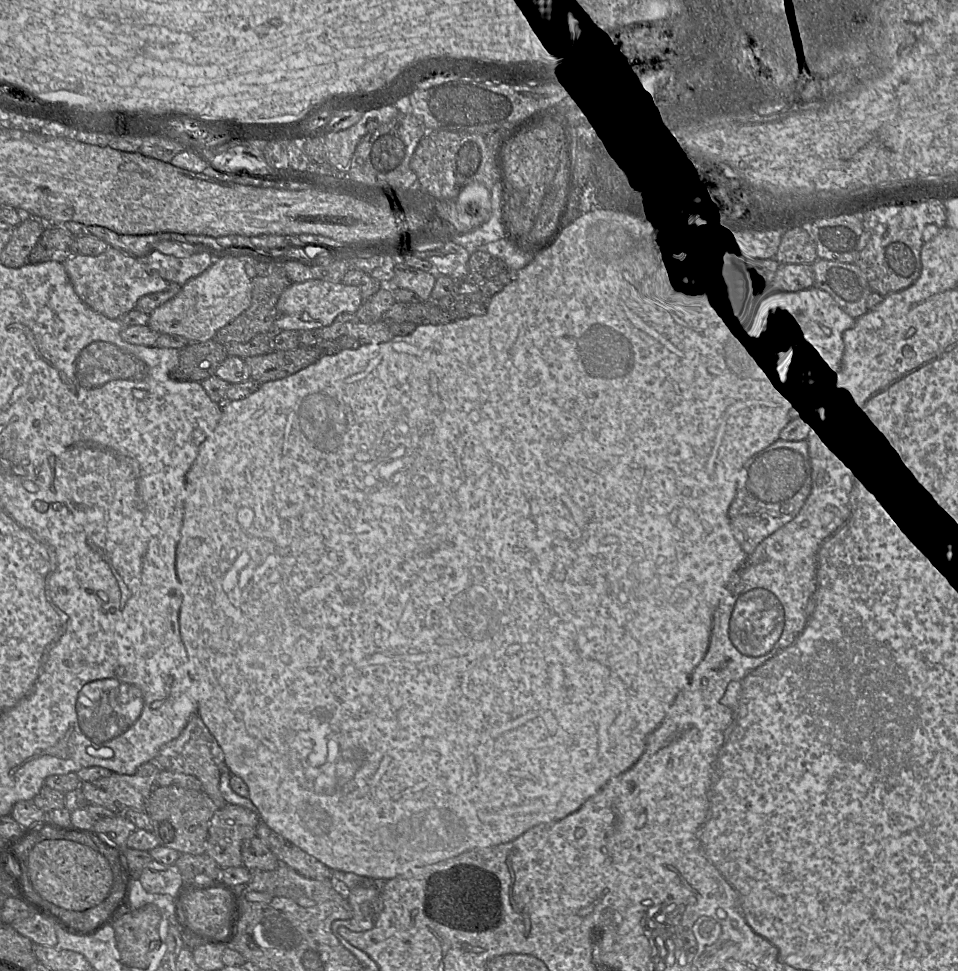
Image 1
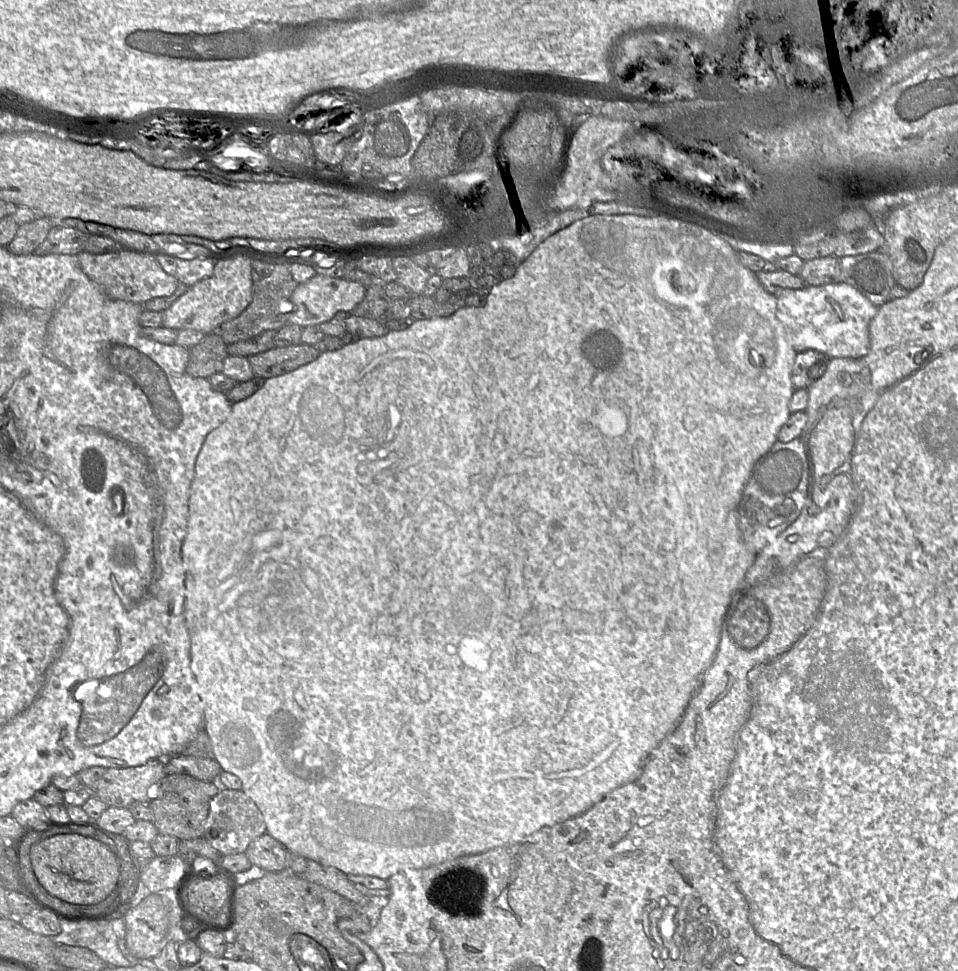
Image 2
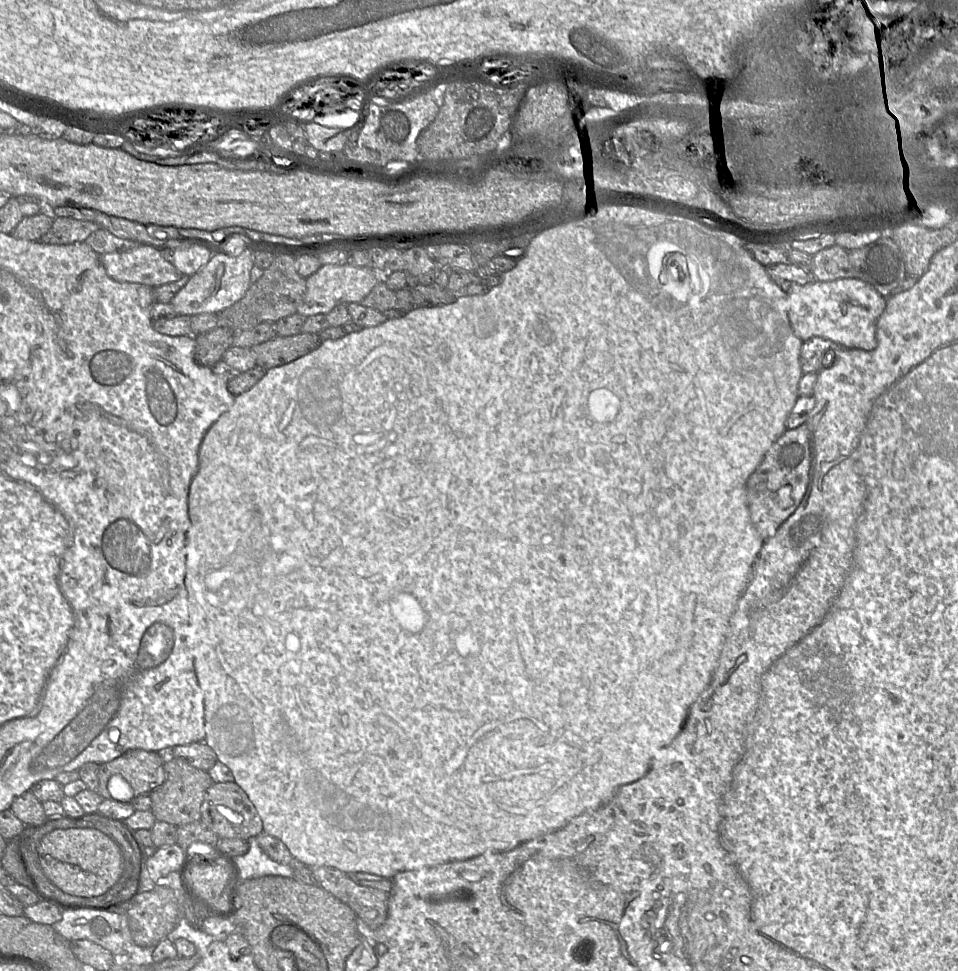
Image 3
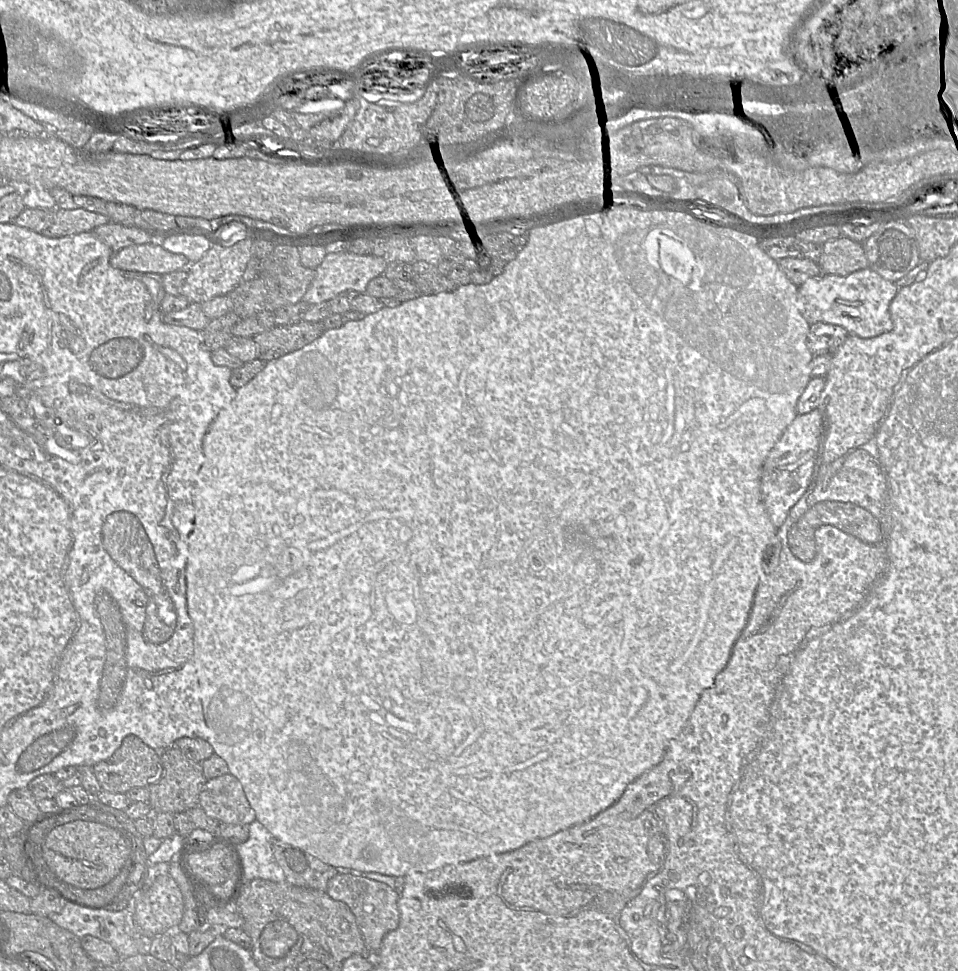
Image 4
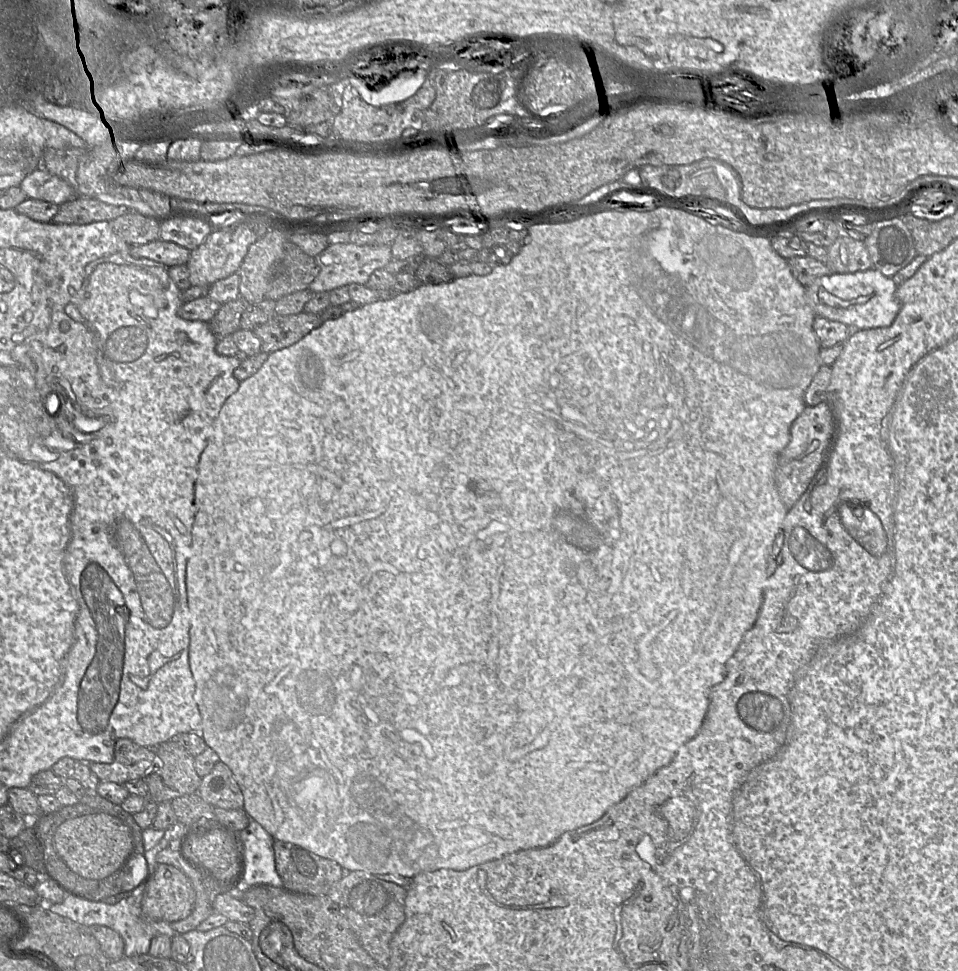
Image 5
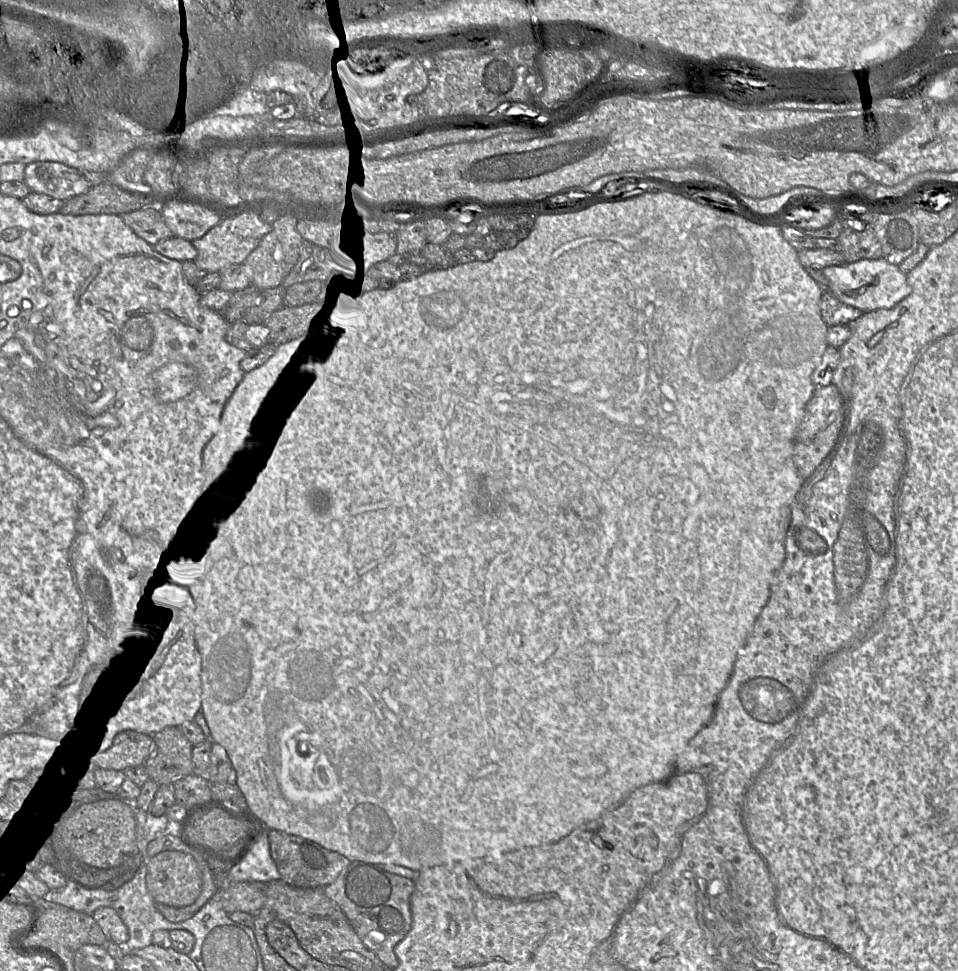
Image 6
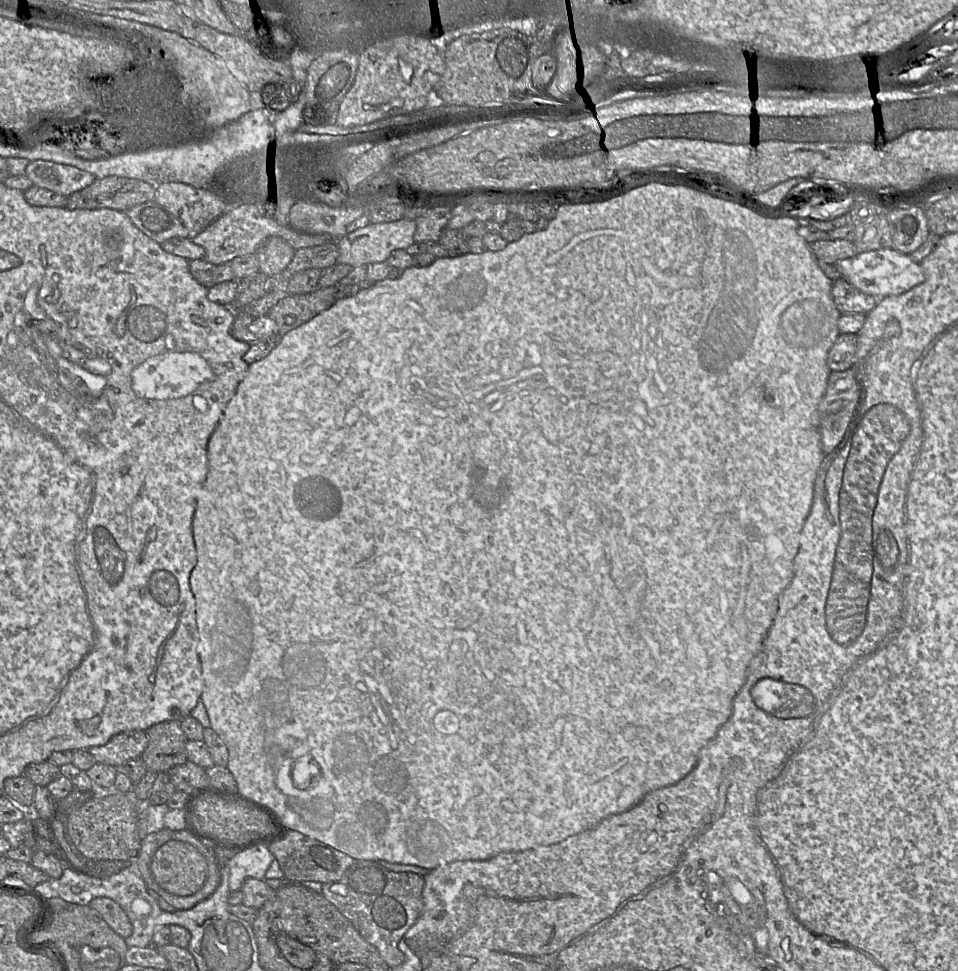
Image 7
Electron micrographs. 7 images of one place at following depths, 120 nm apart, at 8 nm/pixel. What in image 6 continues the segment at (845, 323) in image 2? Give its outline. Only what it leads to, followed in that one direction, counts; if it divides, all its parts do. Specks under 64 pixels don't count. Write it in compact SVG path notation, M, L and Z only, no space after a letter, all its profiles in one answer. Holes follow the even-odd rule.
M883 257L829 266L823 270L823 273L827 279L825 291L833 294L842 303L863 313L893 308L912 291L907 274L898 265L889 263Z

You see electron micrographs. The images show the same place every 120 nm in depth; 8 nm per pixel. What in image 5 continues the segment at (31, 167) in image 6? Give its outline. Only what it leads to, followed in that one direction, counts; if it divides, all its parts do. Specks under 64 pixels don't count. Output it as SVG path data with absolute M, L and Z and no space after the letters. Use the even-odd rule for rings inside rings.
M43 167L27 174L20 188L28 198L50 202L58 206L74 198L71 185L62 178L49 173Z

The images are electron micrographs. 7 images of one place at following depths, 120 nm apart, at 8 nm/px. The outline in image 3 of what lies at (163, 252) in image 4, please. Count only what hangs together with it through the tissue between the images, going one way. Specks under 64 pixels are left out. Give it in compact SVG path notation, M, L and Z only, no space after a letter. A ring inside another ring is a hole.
M141 244L128 251L106 253L100 255L100 259L108 275L120 282L138 283L147 285L149 287L158 287L164 284L175 282L183 276L183 274L173 264L163 257L160 248L149 244Z

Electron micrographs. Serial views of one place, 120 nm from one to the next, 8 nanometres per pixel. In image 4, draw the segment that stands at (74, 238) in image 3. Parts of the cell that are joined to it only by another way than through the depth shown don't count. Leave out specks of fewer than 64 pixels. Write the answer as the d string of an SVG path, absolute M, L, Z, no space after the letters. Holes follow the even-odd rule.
M55 209L53 223L42 234L49 238L58 238L83 232L91 232L95 228L111 222L110 218L100 213L77 209Z

